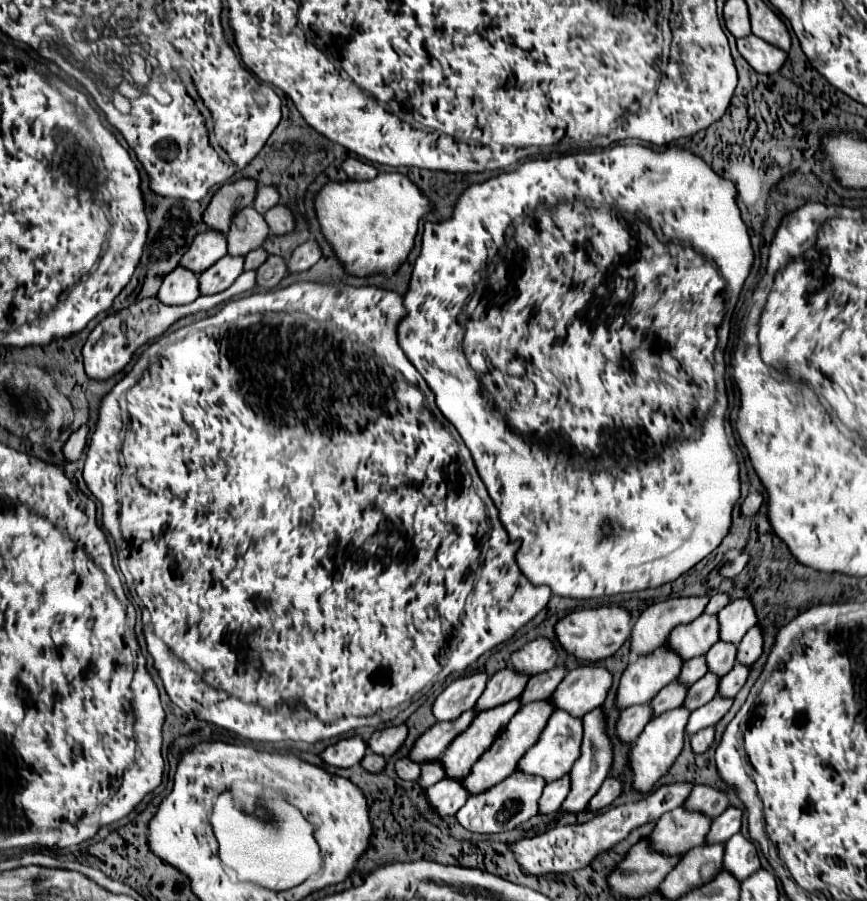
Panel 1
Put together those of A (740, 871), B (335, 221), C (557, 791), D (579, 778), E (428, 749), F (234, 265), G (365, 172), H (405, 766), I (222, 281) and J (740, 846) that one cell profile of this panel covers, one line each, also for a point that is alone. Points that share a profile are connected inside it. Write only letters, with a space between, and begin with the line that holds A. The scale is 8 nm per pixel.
A J
B
C
D
E
F I
G
H

